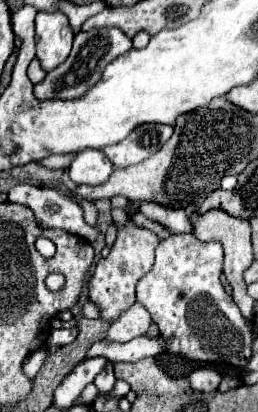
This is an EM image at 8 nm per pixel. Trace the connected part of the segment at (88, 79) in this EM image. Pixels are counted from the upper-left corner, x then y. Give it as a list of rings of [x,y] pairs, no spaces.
[[[116,27],[110,29],[92,29],[92,31],[80,31],[78,33],[78,45],[72,47],[72,53],[68,59],[46,73],[46,79],[38,85],[34,85],[34,97],[44,101],[44,99],[80,99],[92,89],[108,63],[112,63],[116,57],[126,55],[132,49],[132,41]]]

